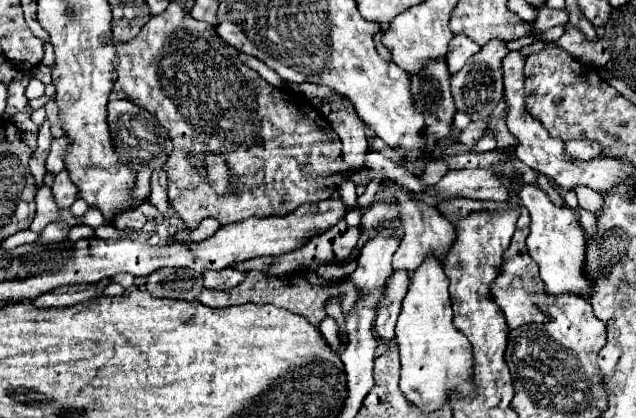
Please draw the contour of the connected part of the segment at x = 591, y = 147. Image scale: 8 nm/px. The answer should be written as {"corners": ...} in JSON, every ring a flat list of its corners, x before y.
{"corners":[[569,141,565,143,565,149,569,149,569,155,577,155,579,159,593,159,603,153,603,145,595,141]]}

